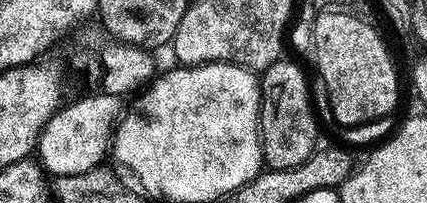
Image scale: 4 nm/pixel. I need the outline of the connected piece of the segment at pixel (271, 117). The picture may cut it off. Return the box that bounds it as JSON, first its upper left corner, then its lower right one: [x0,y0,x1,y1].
[260,61,318,169]

